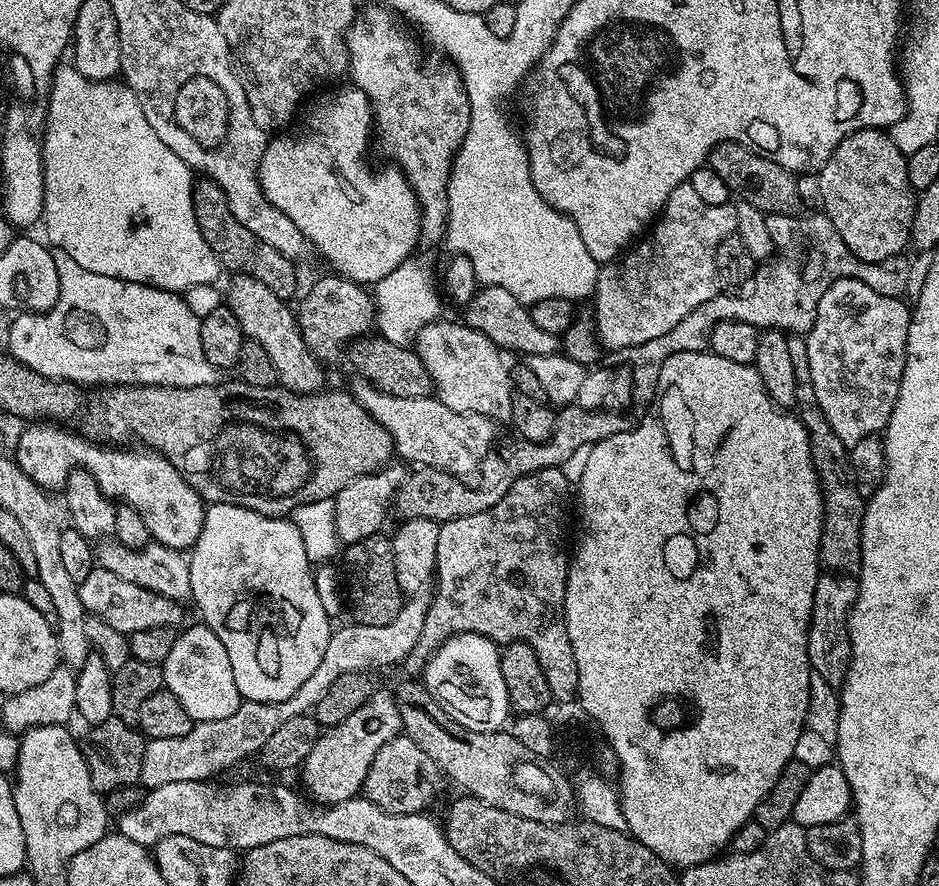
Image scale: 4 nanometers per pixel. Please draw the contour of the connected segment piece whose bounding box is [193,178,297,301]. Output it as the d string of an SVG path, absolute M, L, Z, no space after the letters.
M200 178L195 181L193 206L202 237L225 269L233 268L233 273L258 278L258 282L263 282L269 290L274 290L278 298L287 301L293 299L292 295L296 292L297 265L290 258L286 258L286 254L274 250L274 246L262 242L258 234L250 234L250 230L246 230L246 226L242 226L242 222L238 222L234 214L230 214L226 194L222 194L222 190L211 178Z

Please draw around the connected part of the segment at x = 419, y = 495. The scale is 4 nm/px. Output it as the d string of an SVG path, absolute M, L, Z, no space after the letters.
M417 467L416 472L412 471L407 475L402 487L396 492L396 498L393 501L393 509L396 515L400 515L401 519L408 519L410 517L426 517L435 521L436 523L444 523L446 521L453 521L456 518L466 518L467 515L482 513L483 510L488 510L501 501L501 498L508 492L509 481L496 480L492 484L484 484L478 488L472 488L464 483L456 481L451 472L442 471L436 467Z

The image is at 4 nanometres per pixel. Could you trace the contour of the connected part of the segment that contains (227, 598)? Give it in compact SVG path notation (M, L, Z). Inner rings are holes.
M208 504L204 510L204 525L187 559L192 591L191 603L196 604L197 610L200 611L199 619L221 639L226 648L226 653L230 656L230 666L233 667L234 682L237 683L241 697L254 702L282 702L290 698L290 694L294 694L294 690L298 690L298 686L302 686L302 682L306 682L306 678L310 678L310 674L318 670L318 662L322 662L326 654L328 637L334 631L333 625L328 625L331 623L326 610L322 610L322 598L318 598L314 568L308 559L306 546L303 545L302 534L296 529L293 521L278 516L263 516L237 504Z

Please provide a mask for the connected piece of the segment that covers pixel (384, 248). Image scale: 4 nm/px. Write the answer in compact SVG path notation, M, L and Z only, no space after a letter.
M351 82L345 84L345 88L332 86L321 91L307 105L308 113L306 108L304 121L295 125L293 136L276 134L265 143L260 159L260 185L264 197L302 230L309 245L315 251L317 248L339 275L356 284L374 286L415 253L412 251L416 240L421 239L420 210L416 192L399 168L387 166L381 172L368 172L364 155L368 152L368 139L374 136L372 104L361 88Z

